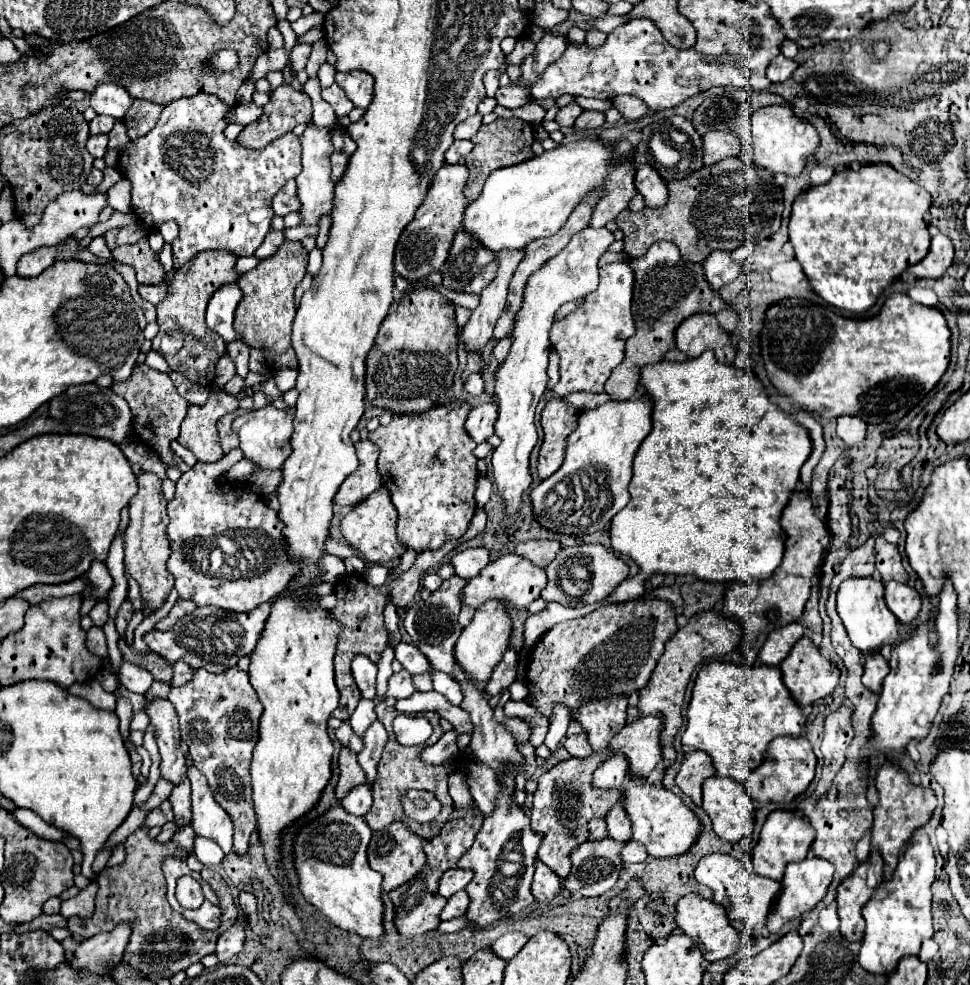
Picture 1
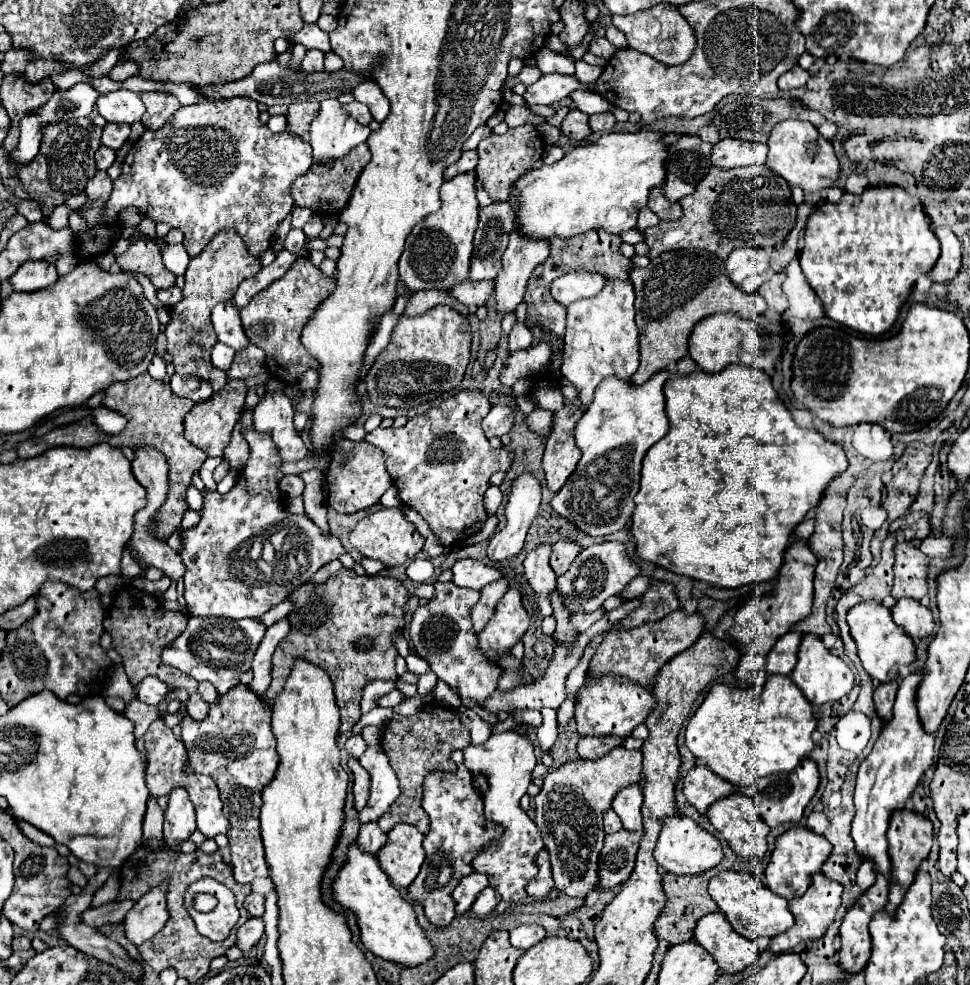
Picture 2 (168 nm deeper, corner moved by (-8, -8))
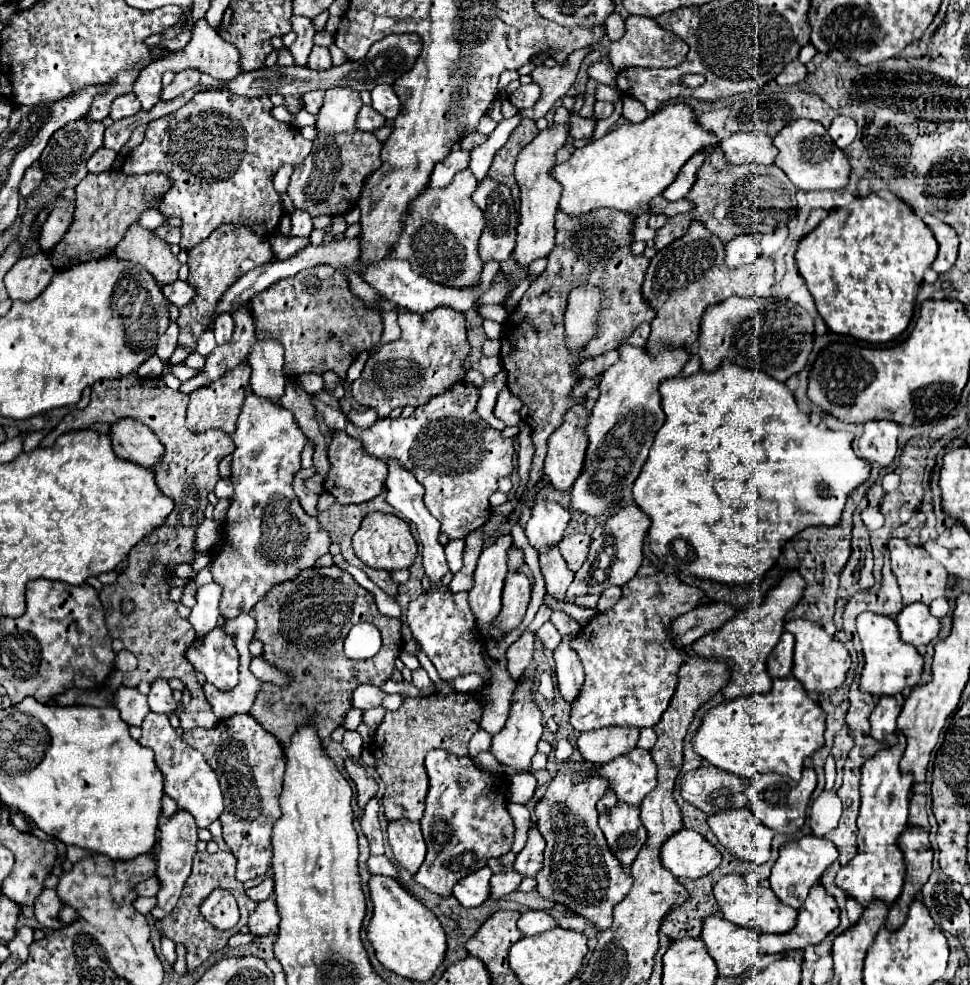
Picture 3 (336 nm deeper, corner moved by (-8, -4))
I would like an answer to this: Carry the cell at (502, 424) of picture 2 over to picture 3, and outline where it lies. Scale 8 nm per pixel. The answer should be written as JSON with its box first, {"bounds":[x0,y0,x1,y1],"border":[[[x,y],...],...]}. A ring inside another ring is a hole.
{"bounds":[494,388,520,426],"border":[[[506,388],[498,394],[498,402],[494,408],[496,418],[500,418],[506,426],[516,426],[520,422],[520,398],[512,396]]]}

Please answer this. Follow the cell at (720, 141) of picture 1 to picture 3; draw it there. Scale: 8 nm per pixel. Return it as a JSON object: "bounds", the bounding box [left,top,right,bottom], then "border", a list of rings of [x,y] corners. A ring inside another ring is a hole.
{"bounds":[720,132,778,164],"border":[[[736,132],[720,142],[730,164],[774,164],[778,148],[764,132]]]}

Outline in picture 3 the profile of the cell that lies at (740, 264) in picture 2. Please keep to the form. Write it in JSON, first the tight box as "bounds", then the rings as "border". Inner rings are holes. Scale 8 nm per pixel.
{"bounds":[726,232,762,268],"border":[[[752,232],[744,236],[736,236],[726,244],[726,264],[732,268],[752,264],[760,256],[760,238],[762,234]]]}

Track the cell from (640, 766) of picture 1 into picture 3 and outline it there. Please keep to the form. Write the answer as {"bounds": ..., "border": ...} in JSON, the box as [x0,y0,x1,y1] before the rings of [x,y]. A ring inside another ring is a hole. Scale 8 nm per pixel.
{"bounds":[536,764,632,930],"border":[[[580,764],[560,766],[556,778],[550,782],[544,798],[536,804],[538,830],[546,840],[544,864],[536,874],[536,890],[546,900],[564,904],[570,912],[586,918],[596,930],[612,926],[612,908],[628,894],[632,886],[632,874],[616,860],[608,850],[606,838],[598,828],[596,802],[608,788],[608,782],[598,776],[590,776],[580,784],[570,782],[572,768],[586,768]]]}

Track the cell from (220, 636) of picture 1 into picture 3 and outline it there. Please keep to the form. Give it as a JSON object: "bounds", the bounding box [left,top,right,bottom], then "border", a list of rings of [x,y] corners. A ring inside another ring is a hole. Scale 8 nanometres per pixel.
{"bounds":[186,626,238,692],"border":[[[222,626],[214,628],[196,646],[186,652],[188,662],[200,670],[210,684],[220,692],[228,692],[238,684],[238,650],[234,648],[234,638],[228,636]]]}

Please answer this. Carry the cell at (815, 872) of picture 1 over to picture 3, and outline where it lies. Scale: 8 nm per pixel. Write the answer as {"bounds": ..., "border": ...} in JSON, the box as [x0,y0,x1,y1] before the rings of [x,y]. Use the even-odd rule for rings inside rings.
{"bounds":[760,886,840,954],"border":[[[814,886],[810,890],[804,906],[798,910],[798,924],[786,934],[762,934],[760,948],[764,954],[782,954],[788,950],[804,950],[806,946],[820,944],[830,932],[834,932],[838,928],[838,924],[840,924],[840,918],[838,918],[836,900],[822,886]]]}

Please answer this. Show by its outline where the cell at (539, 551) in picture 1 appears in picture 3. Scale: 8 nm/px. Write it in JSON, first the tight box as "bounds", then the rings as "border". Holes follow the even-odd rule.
{"bounds":[560,534,592,570],"border":[[[572,534],[560,540],[560,552],[562,558],[566,560],[570,570],[578,570],[584,564],[584,558],[588,558],[588,548],[590,548],[592,538],[588,534]]]}

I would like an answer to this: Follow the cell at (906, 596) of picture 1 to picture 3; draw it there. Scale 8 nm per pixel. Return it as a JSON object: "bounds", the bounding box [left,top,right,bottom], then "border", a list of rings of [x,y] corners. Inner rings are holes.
{"bounds":[896,604,940,646],"border":[[[910,604],[898,616],[896,624],[900,628],[900,636],[906,644],[912,646],[926,646],[928,642],[938,638],[940,620],[934,618],[924,604]]]}

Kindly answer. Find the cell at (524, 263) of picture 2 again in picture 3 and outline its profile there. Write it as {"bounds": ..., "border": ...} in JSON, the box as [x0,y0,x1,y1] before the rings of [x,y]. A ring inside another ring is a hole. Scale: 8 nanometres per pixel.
{"bounds":[514,108,572,264],"border":[[[558,108],[554,114],[554,124],[542,130],[528,146],[522,148],[516,160],[516,182],[520,186],[520,226],[518,226],[518,238],[516,238],[516,248],[514,248],[514,258],[520,264],[530,264],[536,258],[548,256],[550,250],[554,248],[554,216],[558,212],[558,202],[560,202],[560,182],[552,176],[552,168],[556,166],[556,152],[564,146],[570,130],[570,116],[572,110]]]}

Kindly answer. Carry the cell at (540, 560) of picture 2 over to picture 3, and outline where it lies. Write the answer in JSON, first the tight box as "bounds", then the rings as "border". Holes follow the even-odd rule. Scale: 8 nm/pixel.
{"bounds":[526,498,570,552],"border":[[[540,498],[532,506],[530,520],[526,522],[526,536],[530,544],[542,552],[550,544],[556,544],[562,540],[562,532],[566,530],[570,522],[570,512],[562,508],[558,502],[552,502],[548,498]]]}

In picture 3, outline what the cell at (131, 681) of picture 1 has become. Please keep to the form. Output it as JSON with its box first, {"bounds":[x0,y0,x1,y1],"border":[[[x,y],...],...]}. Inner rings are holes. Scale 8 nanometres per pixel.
{"bounds":[148,680,178,716],"border":[[[156,680],[152,684],[152,690],[148,694],[148,704],[150,704],[152,712],[166,714],[166,716],[170,716],[174,710],[178,710],[178,704],[174,702],[172,690],[166,680]]]}

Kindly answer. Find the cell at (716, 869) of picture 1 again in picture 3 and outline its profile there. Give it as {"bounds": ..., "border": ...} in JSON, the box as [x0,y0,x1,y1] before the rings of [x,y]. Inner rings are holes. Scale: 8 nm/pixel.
{"bounds":[714,874,796,934],"border":[[[730,874],[730,876],[720,878],[720,882],[714,884],[714,898],[716,898],[716,904],[722,910],[724,918],[730,920],[732,924],[756,928],[758,932],[764,934],[783,934],[790,932],[796,926],[796,910],[794,908],[784,906],[770,888],[750,886],[744,876]]]}

